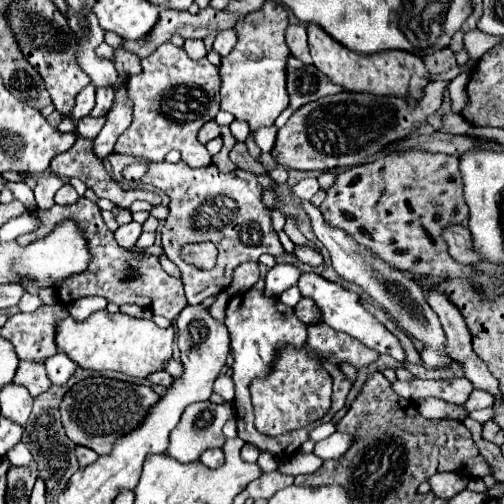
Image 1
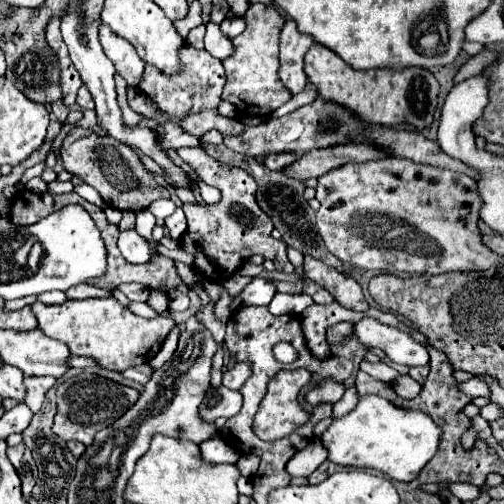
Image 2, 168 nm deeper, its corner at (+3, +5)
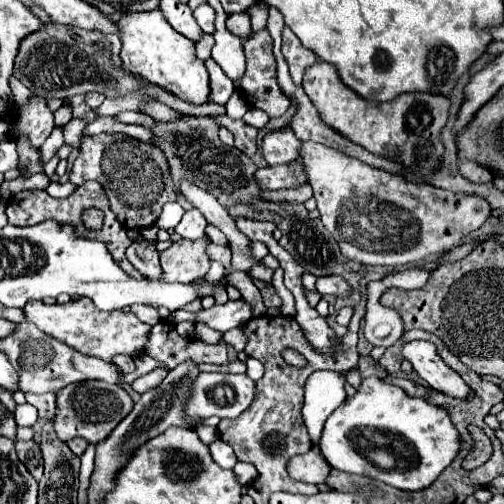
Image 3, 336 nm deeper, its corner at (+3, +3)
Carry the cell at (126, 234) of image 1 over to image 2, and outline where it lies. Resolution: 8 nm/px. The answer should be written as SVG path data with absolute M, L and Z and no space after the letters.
M121 231L119 249L129 263L141 265L149 261L149 245L137 231Z

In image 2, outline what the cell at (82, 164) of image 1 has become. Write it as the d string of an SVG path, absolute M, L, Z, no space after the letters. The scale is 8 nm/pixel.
M73 127L63 141L61 159L71 175L93 185L101 193L103 201L113 209L141 211L147 209L153 201L169 197L169 191L157 183L155 175L149 169L145 169L139 155L129 145L121 145L113 137L101 137L89 129Z

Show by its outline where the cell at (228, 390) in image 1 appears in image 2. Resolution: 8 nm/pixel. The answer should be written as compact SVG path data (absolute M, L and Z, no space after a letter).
M239 363L239 365L231 367L229 371L225 371L223 385L229 389L239 389L247 379L249 379L249 369L245 363Z

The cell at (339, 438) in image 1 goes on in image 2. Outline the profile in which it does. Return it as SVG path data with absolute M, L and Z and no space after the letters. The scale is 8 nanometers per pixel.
M365 395L365 397L359 397L359 403L355 405L353 411L349 411L347 415L339 419L333 419L333 423L321 435L321 441L323 441L323 447L329 451L329 461L337 465L359 467L359 469L369 467L369 469L377 469L385 473L389 479L409 483L417 479L421 469L433 459L433 455L437 453L441 435L443 435L441 427L437 427L437 423L421 409L401 409L393 405L389 399L383 399L379 395Z

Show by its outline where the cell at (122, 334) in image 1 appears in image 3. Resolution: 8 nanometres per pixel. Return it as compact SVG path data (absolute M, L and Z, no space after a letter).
M81 297L77 301L69 301L65 305L53 303L47 305L43 301L29 301L25 307L25 317L37 325L49 337L73 345L79 353L99 357L103 361L113 363L113 357L123 353L129 357L141 357L145 353L145 345L149 341L151 325L141 323L131 311L99 311L89 297Z

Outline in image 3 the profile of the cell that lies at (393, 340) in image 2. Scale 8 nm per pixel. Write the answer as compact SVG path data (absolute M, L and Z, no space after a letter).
M409 341L403 345L401 355L403 355L403 359L407 359L413 365L413 369L419 373L419 377L423 381L427 381L429 387L433 387L441 393L459 397L459 399L469 397L469 393L471 393L469 387L461 381L461 377L453 369L449 369L441 361L433 343Z

